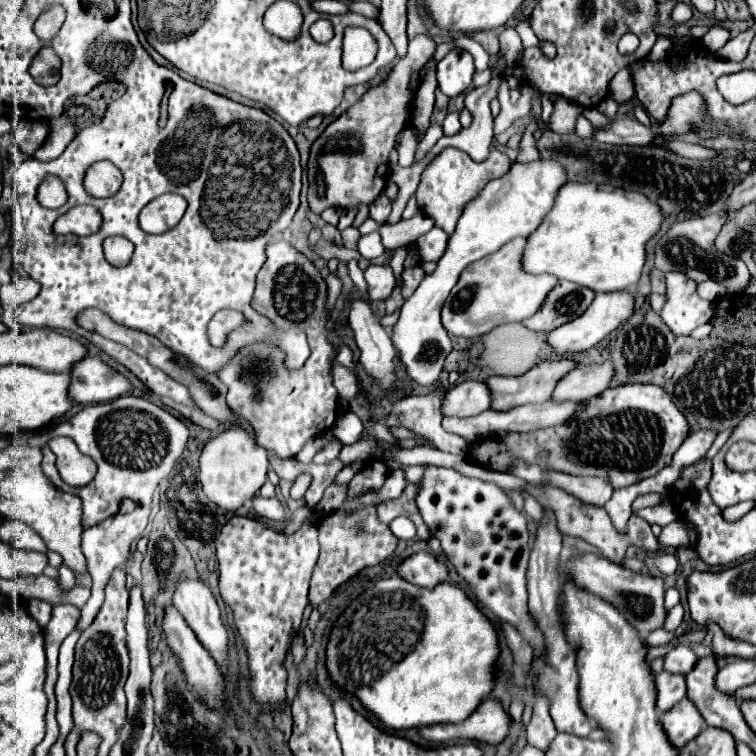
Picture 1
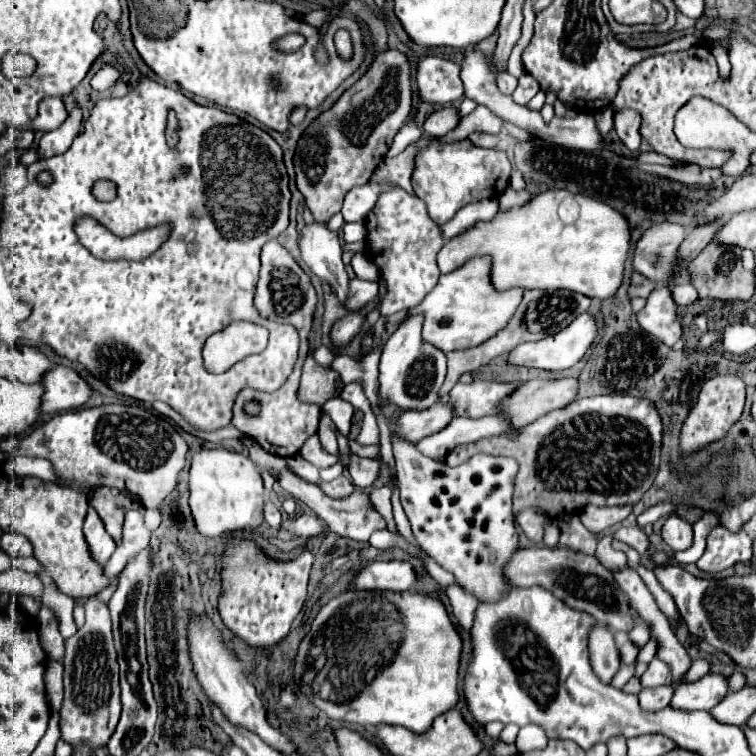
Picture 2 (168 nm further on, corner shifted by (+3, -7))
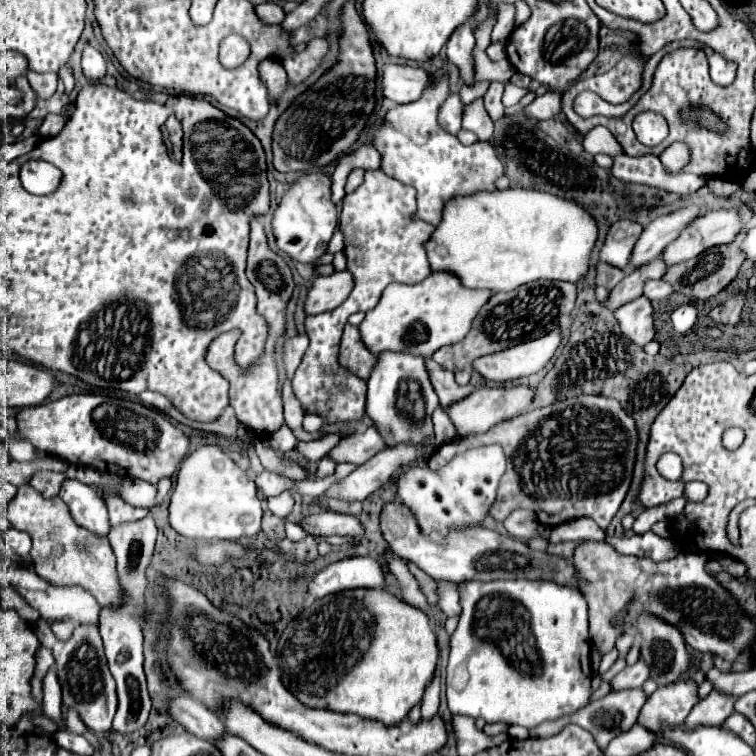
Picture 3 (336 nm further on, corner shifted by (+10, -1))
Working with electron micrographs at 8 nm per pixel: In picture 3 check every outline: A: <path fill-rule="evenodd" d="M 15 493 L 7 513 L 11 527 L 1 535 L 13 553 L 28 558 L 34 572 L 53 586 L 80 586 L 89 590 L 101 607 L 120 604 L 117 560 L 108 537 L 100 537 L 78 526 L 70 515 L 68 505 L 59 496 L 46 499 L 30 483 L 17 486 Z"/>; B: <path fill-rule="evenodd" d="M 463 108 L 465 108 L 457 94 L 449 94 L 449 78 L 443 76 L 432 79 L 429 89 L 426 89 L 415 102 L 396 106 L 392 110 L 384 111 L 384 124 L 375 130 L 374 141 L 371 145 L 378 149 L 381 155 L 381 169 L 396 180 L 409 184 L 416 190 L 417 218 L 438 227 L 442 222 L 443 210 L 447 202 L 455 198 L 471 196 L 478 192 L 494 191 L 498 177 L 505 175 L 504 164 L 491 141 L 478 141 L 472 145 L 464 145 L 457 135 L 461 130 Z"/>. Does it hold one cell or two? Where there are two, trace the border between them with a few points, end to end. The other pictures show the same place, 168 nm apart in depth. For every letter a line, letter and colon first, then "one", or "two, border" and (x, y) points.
A: two, border (11, 527), (13, 526), (24, 531), (30, 537), (28, 557)
B: two, border (449, 94), (439, 106), (436, 112), (436, 119), (444, 130), (456, 135)

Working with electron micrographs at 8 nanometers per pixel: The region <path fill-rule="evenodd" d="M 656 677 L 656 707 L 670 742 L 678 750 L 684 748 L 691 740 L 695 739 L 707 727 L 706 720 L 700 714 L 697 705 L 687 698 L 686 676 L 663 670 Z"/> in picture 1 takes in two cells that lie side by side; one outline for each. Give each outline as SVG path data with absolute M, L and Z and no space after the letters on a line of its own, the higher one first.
M663 670L656 677L656 707L658 714L664 714L677 705L680 700L687 698L686 676Z
M680 700L672 709L660 715L662 723L670 742L678 750L684 748L691 740L695 739L707 727L706 720L700 714L697 705L692 700Z

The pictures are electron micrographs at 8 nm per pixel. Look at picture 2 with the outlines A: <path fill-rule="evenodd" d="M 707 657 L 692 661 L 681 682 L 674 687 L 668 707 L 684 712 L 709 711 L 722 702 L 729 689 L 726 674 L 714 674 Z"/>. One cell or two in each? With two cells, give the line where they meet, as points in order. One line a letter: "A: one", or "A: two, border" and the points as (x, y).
A: two, border (711, 668), (696, 680), (681, 682)

